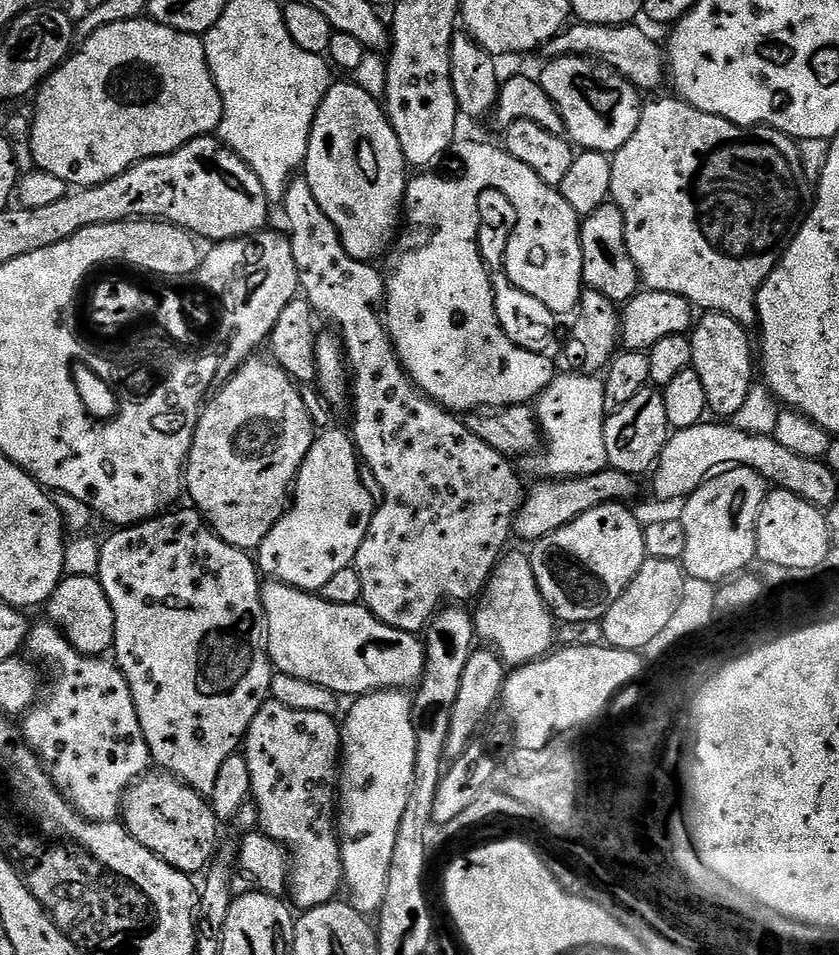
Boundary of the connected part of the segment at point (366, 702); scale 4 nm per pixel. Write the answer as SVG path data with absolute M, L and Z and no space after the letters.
M385 690L370 692L367 696L358 696L351 701L352 709L348 717L342 720L340 729L340 751L342 753L342 767L338 777L338 835L340 837L340 853L344 867L344 883L349 892L350 903L353 908L365 914L379 913L386 898L386 882L390 874L390 858L394 858L394 842L398 842L398 826L402 826L402 814L406 814L406 802L410 798L410 790L414 782L414 760L416 758L416 739L414 738L414 722L412 721L412 696L404 690Z

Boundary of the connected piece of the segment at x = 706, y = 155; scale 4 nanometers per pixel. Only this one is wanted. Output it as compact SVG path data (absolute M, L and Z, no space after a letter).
M664 96L661 100L652 100L640 109L638 130L612 156L612 173L610 186L612 187L611 203L622 214L624 219L624 233L626 234L626 250L640 272L640 278L645 289L653 292L673 292L680 297L686 297L688 302L697 309L726 314L734 318L744 327L753 327L758 320L756 314L756 294L761 284L766 282L769 274L775 270L784 251L792 244L792 239L804 224L804 218L810 207L810 188L804 185L804 164L800 161L800 152L797 141L779 132L777 128L757 126L755 128L741 128L739 124L730 122L721 116L706 114L685 100Z

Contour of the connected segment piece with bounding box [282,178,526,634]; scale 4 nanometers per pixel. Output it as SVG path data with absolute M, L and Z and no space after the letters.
M303 178L293 179L284 195L282 207L284 207L284 216L288 219L286 235L292 242L292 257L294 258L296 273L300 279L299 291L306 297L309 306L312 307L312 311L316 313L317 317L324 319L325 316L337 328L333 329L338 333L340 341L344 344L344 355L348 361L351 380L350 405L352 404L353 416L350 435L356 445L359 459L366 465L367 471L372 472L374 478L378 478L378 486L380 487L382 499L379 501L376 511L372 513L370 530L366 534L366 538L362 542L354 561L356 573L362 578L362 594L364 595L362 603L382 623L394 626L403 632L420 634L435 619L437 612L441 611L442 605L445 603L445 601L443 602L444 599L448 599L448 602L468 602L464 600L470 599L471 596L473 598L479 597L483 593L485 584L487 584L493 570L499 564L501 556L505 555L506 549L509 547L509 545L507 546L508 539L510 541L513 539L516 511L520 509L520 502L526 495L526 488L525 485L520 485L521 473L516 468L515 470L512 469L513 461L509 457L499 453L498 450L494 450L493 447L488 446L486 442L478 438L478 435L472 433L459 415L453 414L442 407L441 404L437 404L431 395L426 394L426 396L423 396L412 385L412 380L408 377L408 372L404 369L399 354L392 349L392 340L388 337L387 330L384 329L386 324L382 319L382 313L385 311L386 304L384 301L384 278L381 269L379 267L374 268L376 266L371 263L359 261L358 258L352 258L346 252L343 248L342 238L339 237L339 232L333 222L330 222L330 218L326 218L326 214L322 214L322 206L318 206L318 198L314 198L314 190L310 190L310 182Z

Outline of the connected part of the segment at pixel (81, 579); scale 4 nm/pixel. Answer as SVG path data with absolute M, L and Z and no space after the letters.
M65 575L48 599L46 611L47 619L82 655L103 657L107 653L104 651L113 647L116 638L114 610L110 610L110 598L106 598L106 590L102 590L96 576Z

